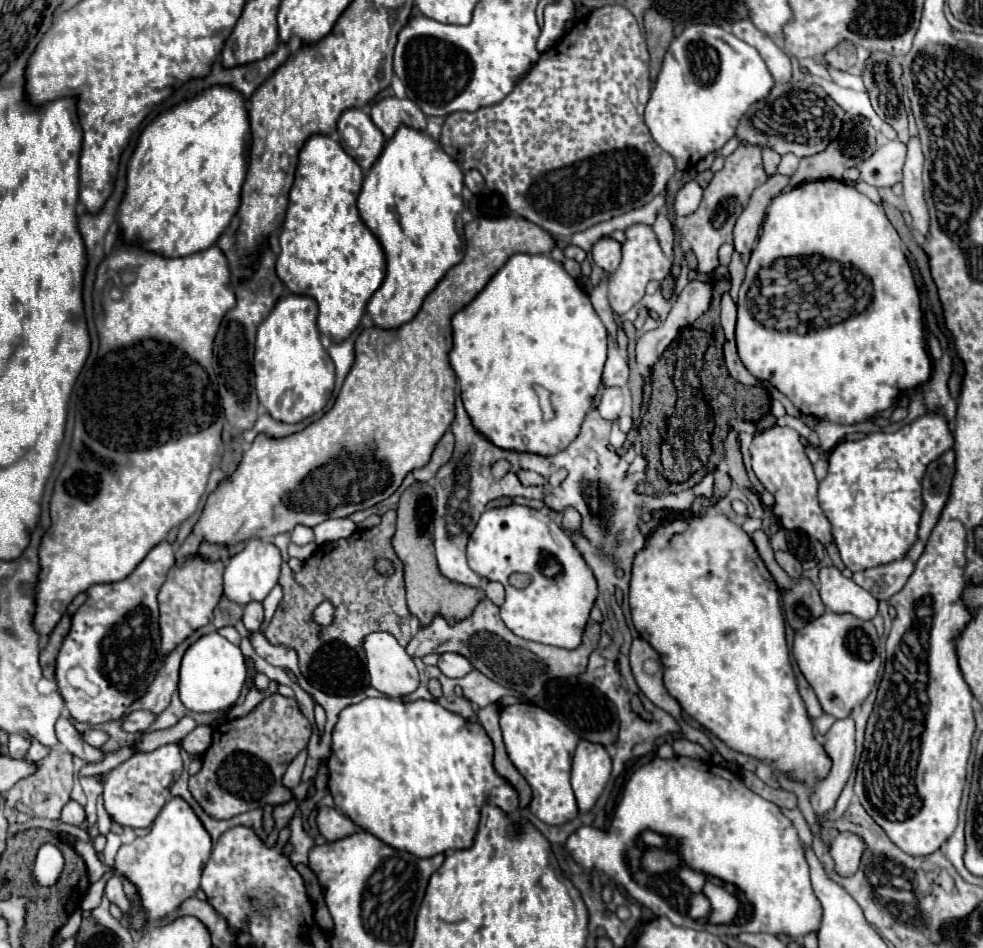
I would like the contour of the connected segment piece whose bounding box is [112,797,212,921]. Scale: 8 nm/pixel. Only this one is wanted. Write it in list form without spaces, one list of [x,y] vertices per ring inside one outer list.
[[[174,797],[164,805],[146,835],[136,837],[132,843],[118,849],[112,873],[126,877],[136,887],[140,907],[148,919],[160,921],[180,909],[186,899],[196,895],[200,889],[200,875],[208,863],[210,851],[212,841],[200,819],[184,799]]]

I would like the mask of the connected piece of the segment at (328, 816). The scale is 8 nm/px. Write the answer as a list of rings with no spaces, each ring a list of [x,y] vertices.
[[[330,807],[320,809],[316,823],[318,823],[318,831],[326,837],[326,841],[338,841],[338,839],[350,837],[358,831],[358,827],[354,825],[354,821],[350,817],[346,817],[338,809],[330,809]]]

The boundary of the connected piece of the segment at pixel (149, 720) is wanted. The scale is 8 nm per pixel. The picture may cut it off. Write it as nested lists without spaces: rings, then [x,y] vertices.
[[[134,711],[128,717],[122,719],[122,725],[126,731],[132,733],[144,733],[152,723],[156,721],[156,715],[152,711]]]

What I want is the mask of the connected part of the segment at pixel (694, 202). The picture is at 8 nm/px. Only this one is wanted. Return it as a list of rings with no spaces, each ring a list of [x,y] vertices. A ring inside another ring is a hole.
[[[688,181],[678,193],[676,193],[676,199],[674,199],[674,211],[676,215],[690,215],[698,209],[702,201],[702,187],[696,183],[696,181]]]

